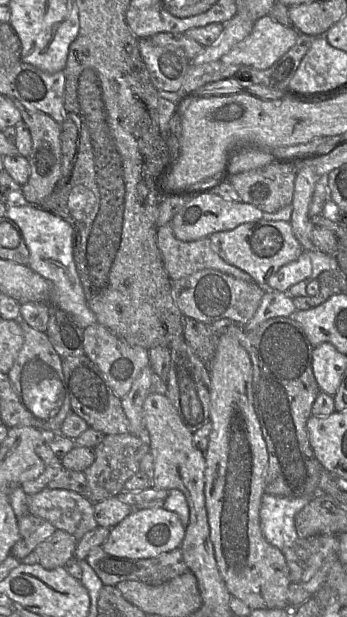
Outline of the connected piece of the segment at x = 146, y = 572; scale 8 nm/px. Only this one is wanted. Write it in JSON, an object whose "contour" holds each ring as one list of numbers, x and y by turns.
{"contour":[[97,546,90,550,86,561,102,583,110,586,129,580,161,585,189,570,180,548,153,558,131,559,109,555]]}

